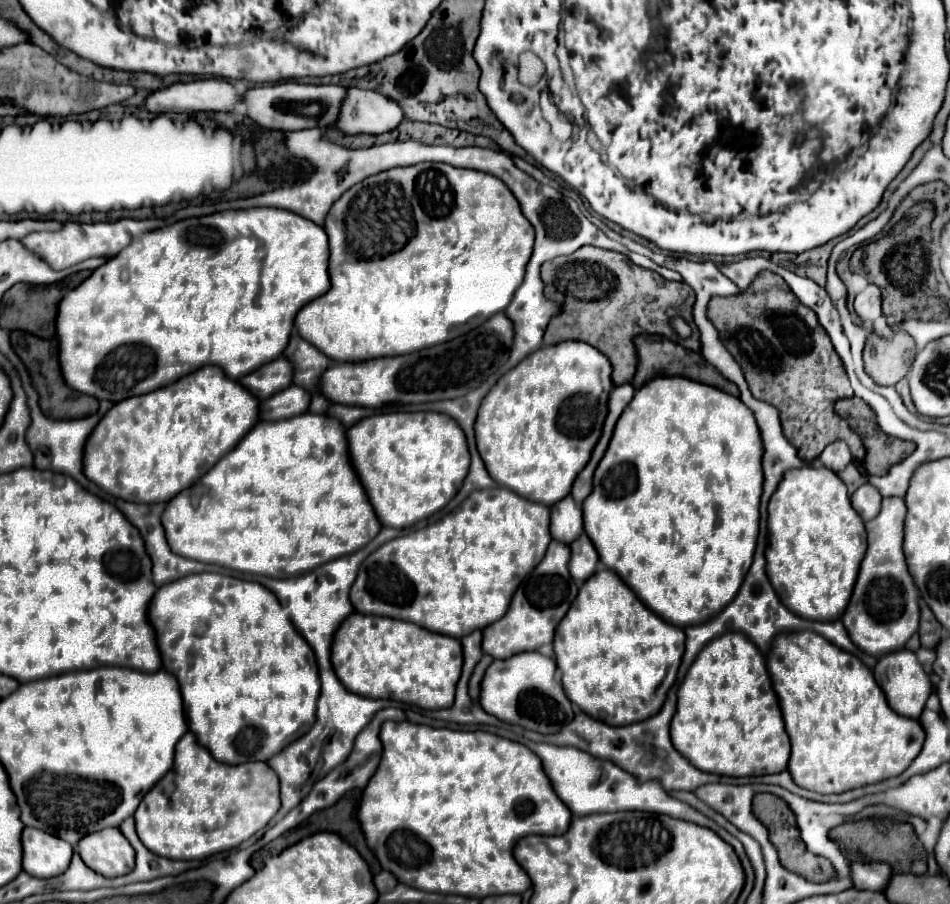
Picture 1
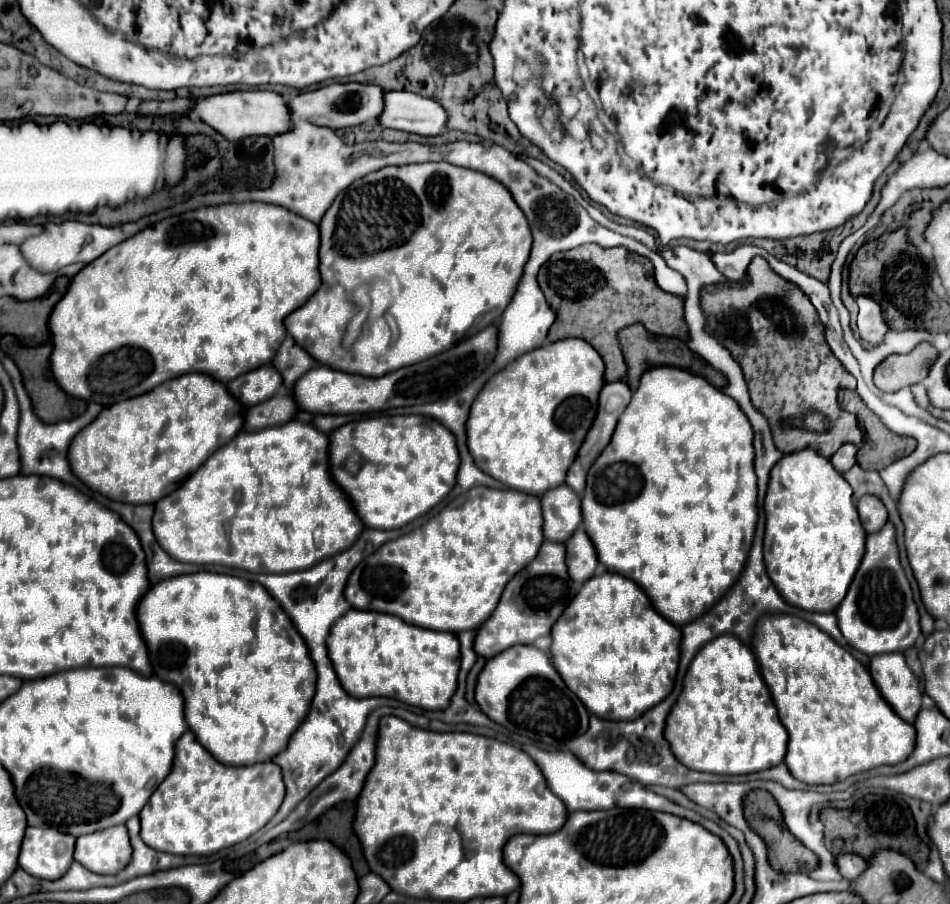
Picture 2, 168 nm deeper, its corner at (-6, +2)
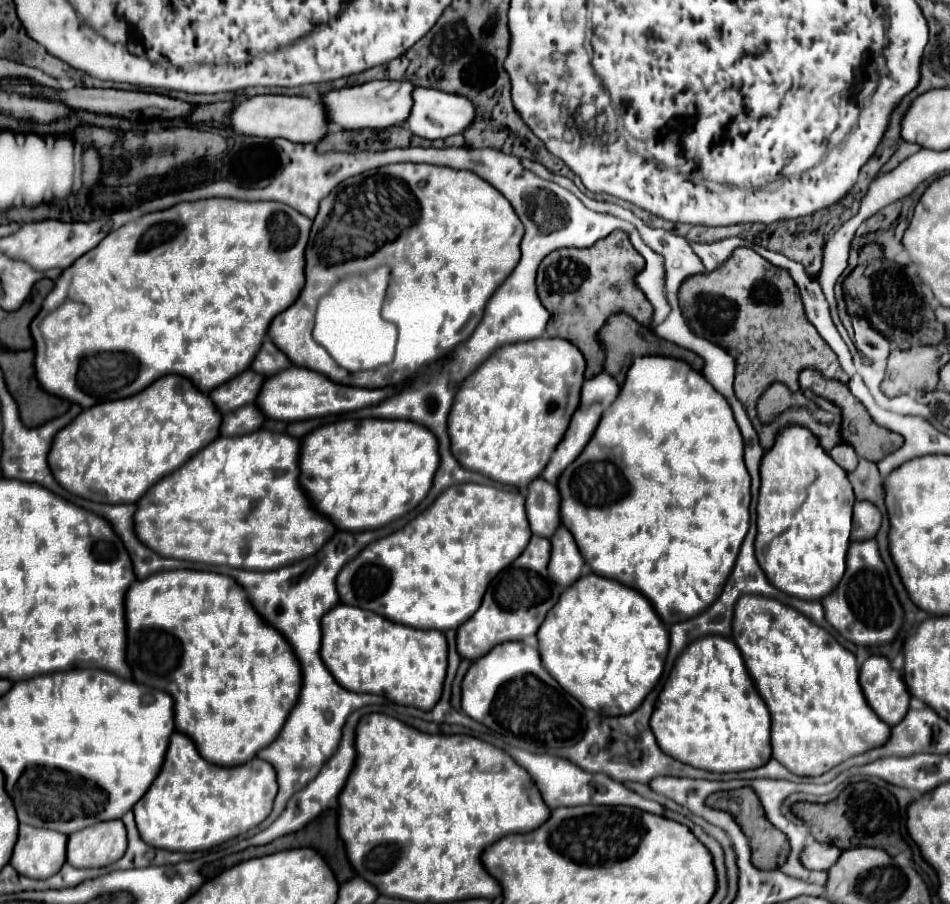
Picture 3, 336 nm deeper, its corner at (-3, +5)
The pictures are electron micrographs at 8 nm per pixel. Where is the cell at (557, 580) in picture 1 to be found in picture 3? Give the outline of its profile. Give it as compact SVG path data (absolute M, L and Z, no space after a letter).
M531 537L523 555L519 555L505 571L501 571L489 585L481 607L471 619L467 619L457 629L457 653L461 659L479 659L485 651L491 651L497 643L503 641L523 641L529 635L537 633L541 619L557 603L559 591L553 589L553 583L547 573L549 561L549 539Z

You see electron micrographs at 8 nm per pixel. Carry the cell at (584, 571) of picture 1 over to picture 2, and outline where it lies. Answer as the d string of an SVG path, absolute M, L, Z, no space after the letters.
M582 526L576 530L576 534L572 534L566 550L568 550L566 560L568 560L570 578L578 584L584 584L588 578L594 576L594 570L598 566L598 556L596 556L592 540L588 538Z

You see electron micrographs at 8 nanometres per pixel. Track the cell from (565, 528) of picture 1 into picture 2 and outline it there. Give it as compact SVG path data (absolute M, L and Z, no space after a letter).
M558 486L542 498L544 506L544 538L550 542L566 542L582 524L580 498L568 488Z

